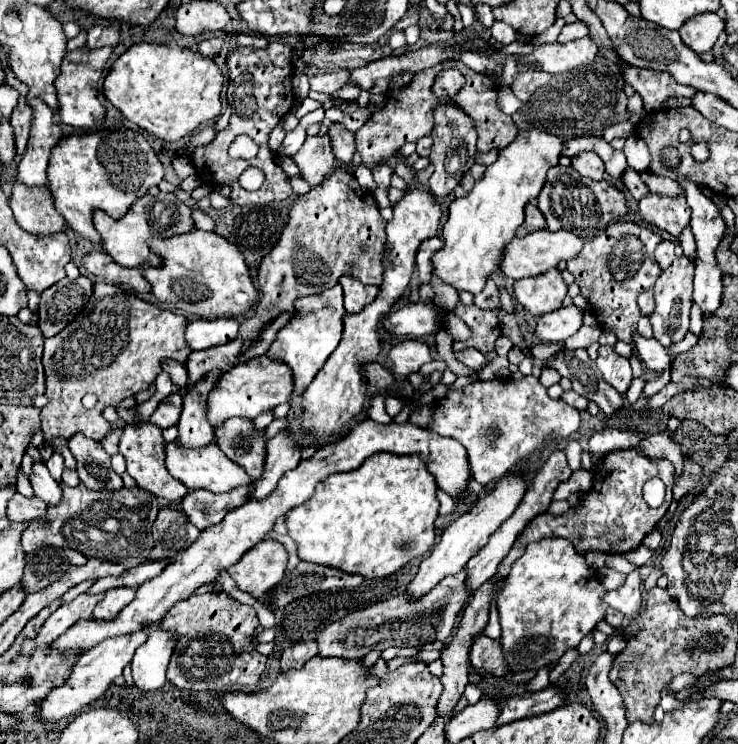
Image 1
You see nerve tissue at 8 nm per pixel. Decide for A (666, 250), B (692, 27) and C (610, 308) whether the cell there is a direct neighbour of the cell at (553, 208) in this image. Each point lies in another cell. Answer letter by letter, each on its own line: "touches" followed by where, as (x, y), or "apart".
A: apart
B: apart
C: touches (604, 230)

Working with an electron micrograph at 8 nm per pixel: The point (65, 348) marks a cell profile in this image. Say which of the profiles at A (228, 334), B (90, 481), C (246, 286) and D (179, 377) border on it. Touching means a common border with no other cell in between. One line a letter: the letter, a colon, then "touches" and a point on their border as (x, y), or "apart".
A: touches (184, 336)
B: touches (84, 435)
C: touches (173, 310)
D: touches (172, 359)

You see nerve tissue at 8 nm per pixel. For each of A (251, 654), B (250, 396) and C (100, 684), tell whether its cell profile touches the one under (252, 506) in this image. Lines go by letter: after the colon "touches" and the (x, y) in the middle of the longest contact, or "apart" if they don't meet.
A: touches (170, 608)
B: apart
C: touches (111, 637)

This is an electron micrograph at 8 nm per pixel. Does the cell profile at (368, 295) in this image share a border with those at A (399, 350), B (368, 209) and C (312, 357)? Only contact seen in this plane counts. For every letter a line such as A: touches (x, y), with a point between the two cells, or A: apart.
A: apart
B: touches (358, 279)
C: touches (343, 296)

